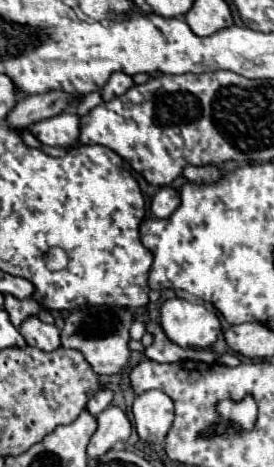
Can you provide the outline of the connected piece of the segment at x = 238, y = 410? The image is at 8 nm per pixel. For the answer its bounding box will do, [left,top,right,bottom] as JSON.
[218,396,258,430]

